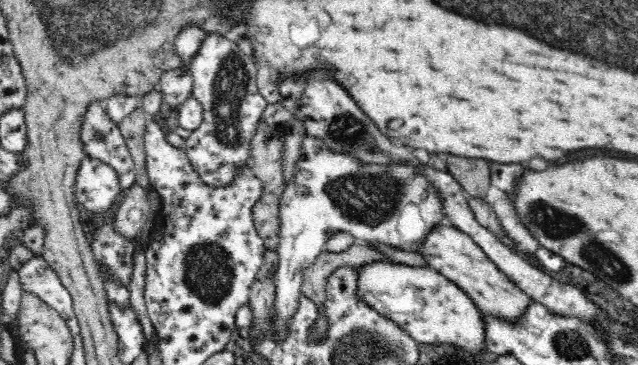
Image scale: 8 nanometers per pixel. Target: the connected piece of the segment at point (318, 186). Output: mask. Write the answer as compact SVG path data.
M304 135L300 145L300 157L296 161L294 177L286 183L278 205L278 221L280 222L280 241L276 249L277 267L273 277L276 283L276 299L273 306L276 330L282 332L284 325L294 316L299 307L299 298L303 295L302 283L304 271L315 262L319 253L325 250L325 245L332 235L346 232L354 236L357 243L376 246L390 246L402 251L418 252L426 236L436 226L454 226L445 214L443 197L423 173L428 163L364 163L349 153L336 153L313 135Z

